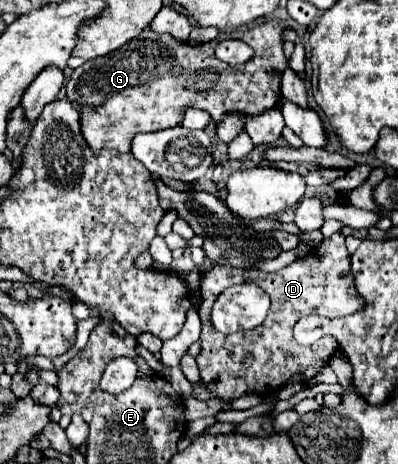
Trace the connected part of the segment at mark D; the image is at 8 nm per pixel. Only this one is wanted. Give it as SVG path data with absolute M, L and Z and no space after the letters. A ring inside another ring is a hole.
M340 233L324 239L310 255L294 261L292 265L276 273L264 273L264 271L254 271L254 269L244 273L232 267L228 269L212 267L212 271L208 271L200 283L200 291L202 291L200 345L202 345L202 351L196 359L202 379L206 381L206 387L194 385L194 395L202 401L210 397L222 397L222 399L232 401L248 393L270 395L290 381L306 383L308 379L312 379L320 371L322 361L324 364L328 363L338 350L338 342L332 336L325 336L312 346L304 347L294 341L292 329L296 321L304 315L320 315L320 317L334 319L334 317L346 317L362 309L362 299L354 293L354 281L350 275L352 275L350 255L346 251L344 237ZM238 277L240 277L240 283L244 281L244 283L254 283L262 287L272 299L272 307L262 326L251 331L222 335L214 327L206 325L206 321L208 321L212 303L224 291L226 281L228 285L236 285Z

